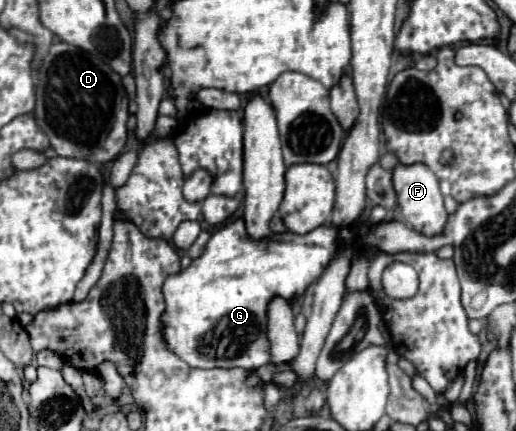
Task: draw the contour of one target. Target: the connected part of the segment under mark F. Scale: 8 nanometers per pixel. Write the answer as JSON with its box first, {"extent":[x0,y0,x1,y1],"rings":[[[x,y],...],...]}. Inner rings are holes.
{"extent":[393,163,447,235],"rings":[[[397,163],[393,169],[393,187],[397,189],[397,205],[407,225],[411,225],[415,231],[423,235],[437,235],[443,231],[447,223],[447,211],[443,207],[443,195],[439,191],[439,181],[427,165]]]}

